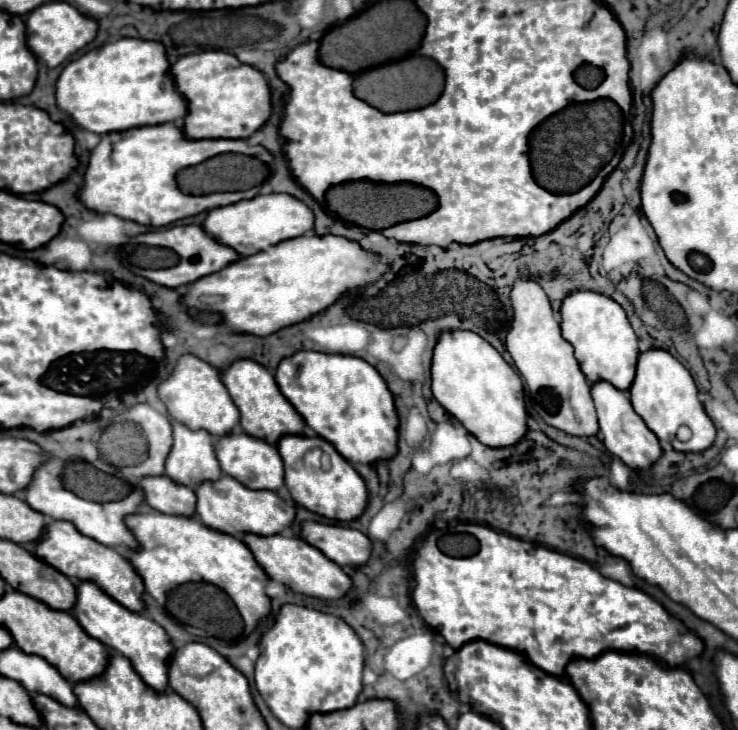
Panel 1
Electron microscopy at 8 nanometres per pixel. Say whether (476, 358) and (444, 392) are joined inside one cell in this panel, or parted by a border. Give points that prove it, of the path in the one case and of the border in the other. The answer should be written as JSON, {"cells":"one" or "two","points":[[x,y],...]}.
{"cells":"one","points":[[460,377]]}

